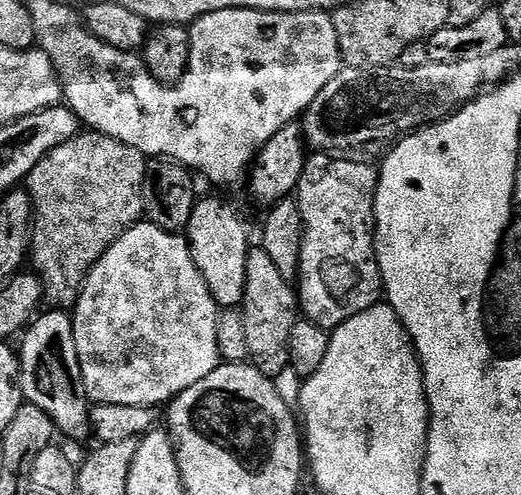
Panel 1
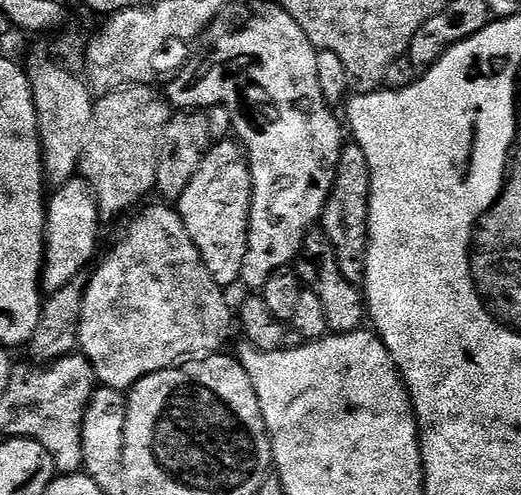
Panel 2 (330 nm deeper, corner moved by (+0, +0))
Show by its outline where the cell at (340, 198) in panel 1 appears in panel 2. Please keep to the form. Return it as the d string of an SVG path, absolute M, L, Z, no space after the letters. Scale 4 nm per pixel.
M355 142L345 143L340 152L340 161L336 167L334 186L328 195L324 207L322 227L334 246L338 266L348 281L357 286L364 282L364 259L368 253L368 215L370 214L370 170L366 154Z

